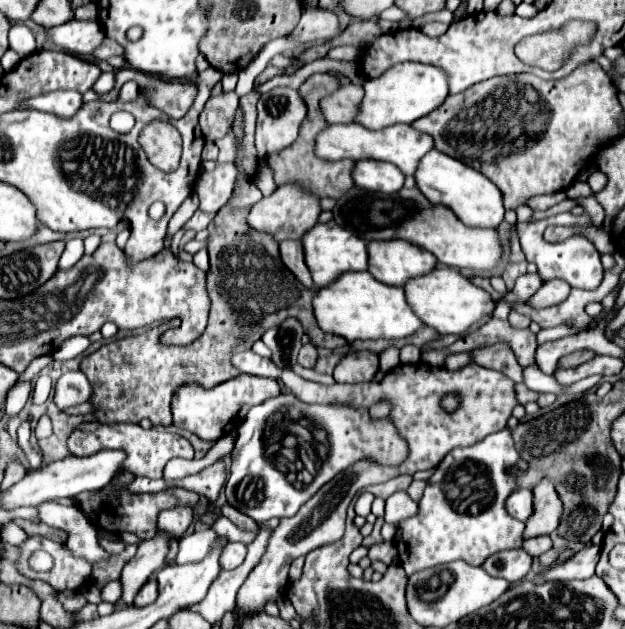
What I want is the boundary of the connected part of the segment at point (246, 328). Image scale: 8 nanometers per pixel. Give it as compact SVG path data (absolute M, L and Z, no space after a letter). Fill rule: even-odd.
M224 204L208 226L210 270L206 274L206 284L212 306L208 326L196 342L188 346L162 346L158 342L164 330L179 327L181 321L174 318L144 334L112 340L94 354L82 358L80 370L88 376L92 386L90 404L94 406L96 420L140 422L142 418L150 418L154 426L170 426L170 398L180 384L198 382L204 388L212 388L236 378L236 368L230 364L232 354L250 350L266 328L280 324L280 320L288 316L296 316L304 324L306 332L314 332L314 342L330 342L336 346L348 344L342 336L320 330L312 314L316 288L306 288L292 272L288 272L286 278L276 238L268 232L254 230L246 220L248 212L250 206L232 208L230 204Z

